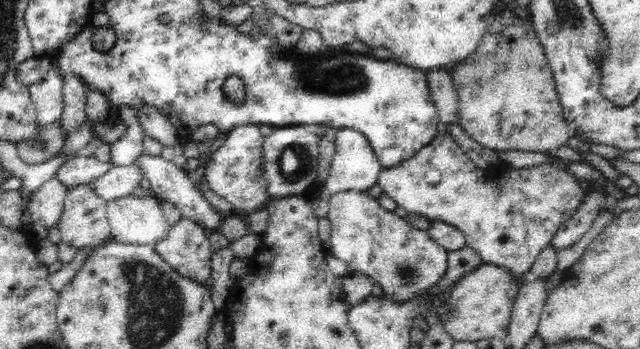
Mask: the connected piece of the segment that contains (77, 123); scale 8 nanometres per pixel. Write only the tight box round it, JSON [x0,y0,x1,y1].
[58,76,90,135]

